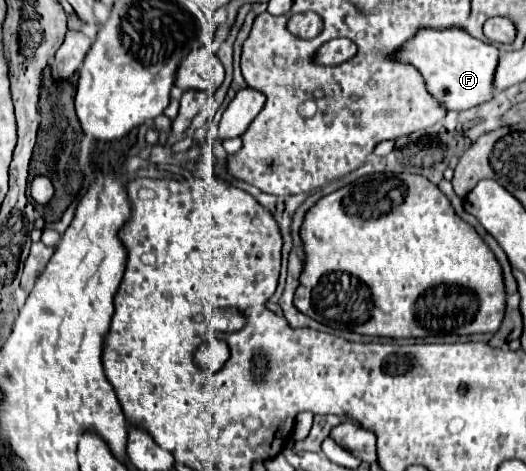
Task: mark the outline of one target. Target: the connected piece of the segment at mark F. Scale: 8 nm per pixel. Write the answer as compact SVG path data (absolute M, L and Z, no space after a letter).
M459 27L441 31L421 29L415 39L411 39L403 47L399 59L413 63L421 71L429 93L439 99L449 111L465 111L495 97L493 77L499 63L499 49L471 37Z

